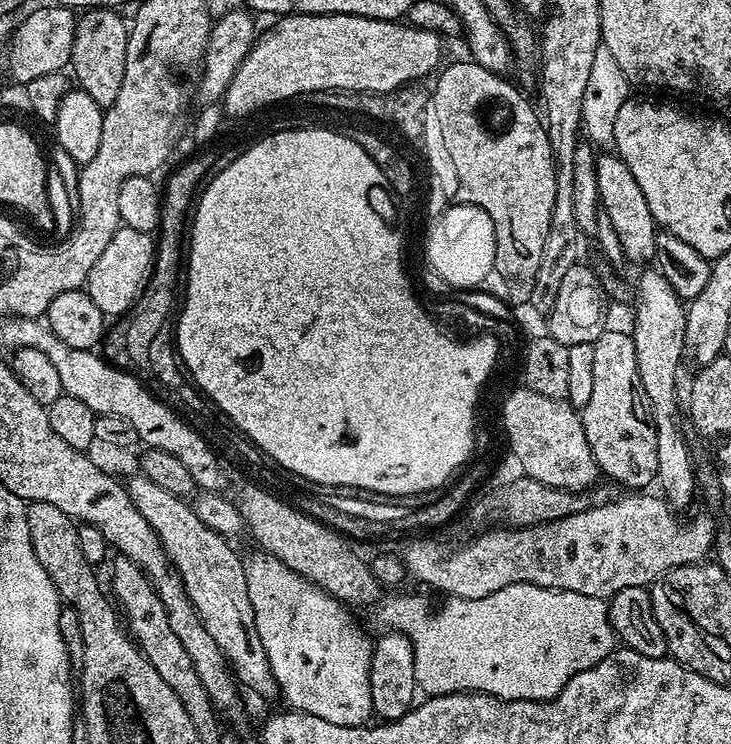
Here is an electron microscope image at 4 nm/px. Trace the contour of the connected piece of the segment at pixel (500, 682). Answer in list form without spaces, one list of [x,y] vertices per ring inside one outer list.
[[[515,584],[506,586],[502,590],[494,590],[494,594],[486,594],[486,598],[474,598],[463,600],[457,596],[448,596],[441,604],[431,604],[420,596],[396,596],[393,600],[385,599],[379,605],[380,620],[388,630],[404,633],[414,650],[414,674],[416,675],[416,687],[421,693],[429,697],[449,696],[452,692],[485,692],[488,696],[497,696],[503,700],[552,700],[582,670],[602,662],[617,647],[618,637],[612,630],[612,623],[608,617],[608,604],[598,598],[590,598],[586,594],[574,594],[557,588],[543,588],[533,584]]]

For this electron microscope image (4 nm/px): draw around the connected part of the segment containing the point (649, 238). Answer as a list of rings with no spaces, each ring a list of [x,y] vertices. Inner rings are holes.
[[[615,154],[597,155],[596,177],[600,195],[599,207],[602,209],[602,215],[610,218],[614,234],[618,234],[618,242],[624,251],[625,261],[633,260],[636,264],[642,263],[643,260],[655,261],[658,225],[650,214],[650,206],[646,206],[646,194],[642,194],[642,186],[638,186],[634,174],[630,174],[626,162],[622,162]]]

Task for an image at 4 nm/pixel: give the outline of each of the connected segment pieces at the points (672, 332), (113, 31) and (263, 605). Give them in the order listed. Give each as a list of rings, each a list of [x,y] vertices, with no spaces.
[[[652,268],[652,270],[646,271],[641,276],[640,282],[637,281],[636,290],[638,293],[638,302],[640,300],[640,306],[636,314],[634,330],[632,329],[632,337],[635,342],[635,354],[638,357],[641,391],[649,404],[650,418],[653,422],[656,437],[658,438],[658,470],[656,471],[656,482],[657,485],[660,484],[662,488],[662,490],[660,490],[661,495],[668,506],[680,512],[682,508],[686,508],[691,504],[698,488],[696,470],[695,467],[692,468],[692,460],[688,452],[686,440],[675,418],[678,414],[676,380],[678,378],[680,360],[683,361],[684,358],[686,308],[681,298],[673,292],[672,287],[668,284],[666,278],[661,274],[659,269]]]
[[[90,8],[77,19],[76,37],[72,47],[70,72],[78,83],[79,91],[90,94],[100,109],[107,110],[118,98],[122,74],[126,70],[126,42],[129,25],[111,8]]]
[[[256,550],[252,557],[244,560],[244,573],[246,574],[246,586],[250,594],[250,606],[254,606],[255,630],[258,638],[262,638],[262,646],[266,646],[266,656],[270,658],[270,668],[274,670],[279,695],[289,700],[293,709],[301,712],[309,712],[318,718],[326,718],[326,722],[334,722],[334,726],[350,726],[358,728],[369,723],[373,719],[372,699],[370,698],[370,666],[372,665],[373,641],[364,637],[362,629],[356,625],[356,620],[347,612],[349,609],[335,597],[324,591],[323,587],[317,587],[306,577],[292,572],[277,557],[269,555],[263,550]]]

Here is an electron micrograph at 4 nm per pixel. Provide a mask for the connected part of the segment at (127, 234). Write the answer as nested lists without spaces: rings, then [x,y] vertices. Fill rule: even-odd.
[[[121,226],[114,238],[106,241],[106,250],[94,262],[94,270],[90,270],[86,291],[88,297],[102,310],[105,317],[119,318],[132,309],[132,305],[140,299],[140,293],[148,286],[152,277],[152,269],[156,262],[158,244],[153,233],[142,230],[130,230]]]

